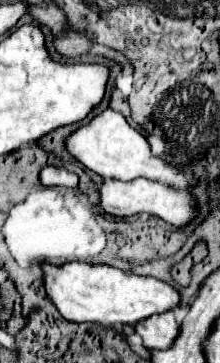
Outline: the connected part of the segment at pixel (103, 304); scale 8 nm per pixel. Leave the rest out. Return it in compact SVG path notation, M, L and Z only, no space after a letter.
M71 261L63 265L43 263L43 287L51 303L63 315L63 319L73 323L95 323L95 325L133 325L139 319L145 319L153 313L163 313L177 307L179 293L155 279L143 277L129 271L115 269L111 265L93 265L83 261Z

